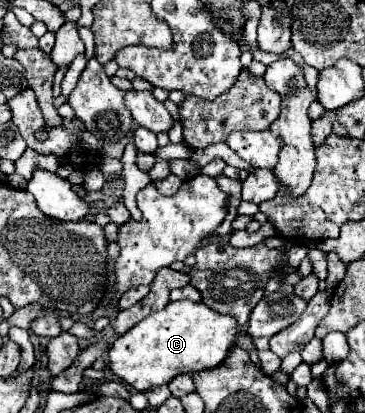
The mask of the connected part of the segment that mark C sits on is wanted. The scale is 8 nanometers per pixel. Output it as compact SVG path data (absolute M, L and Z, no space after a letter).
M169 302L163 310L151 312L113 342L109 350L109 368L133 390L145 392L153 386L167 384L177 374L195 374L219 366L235 344L235 334L237 322L225 314L209 310L203 302Z

